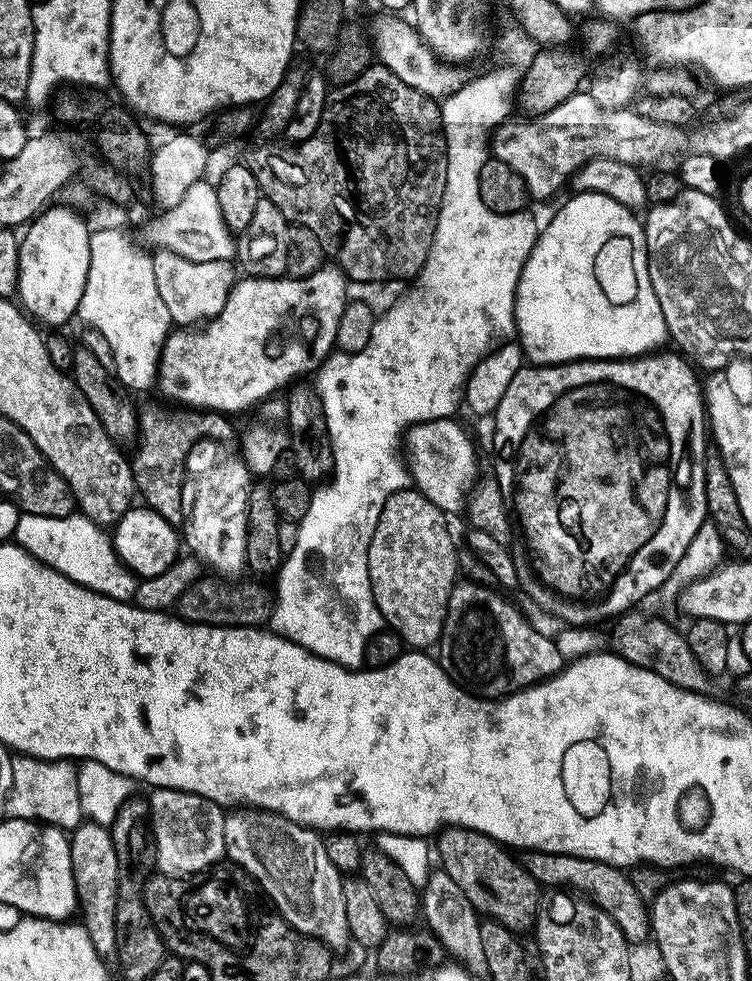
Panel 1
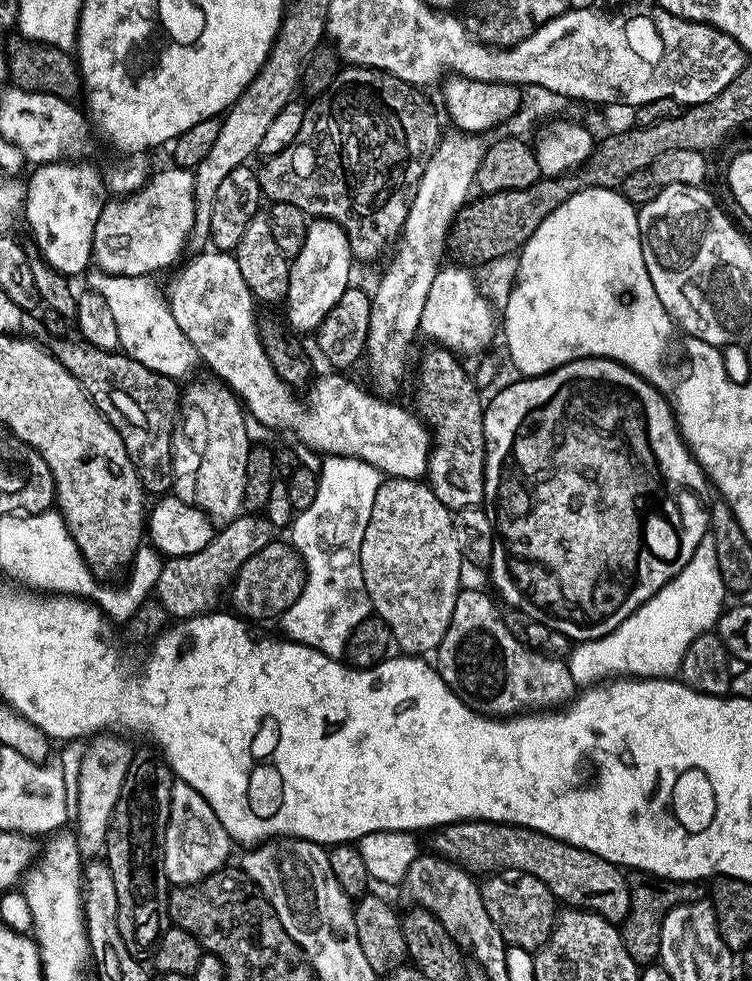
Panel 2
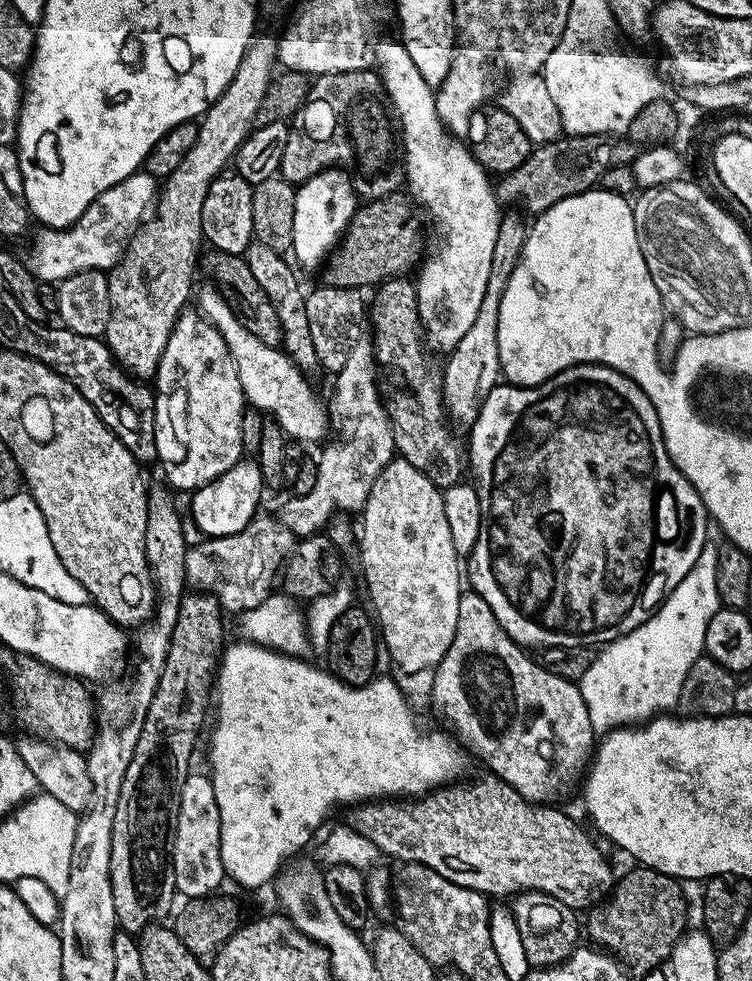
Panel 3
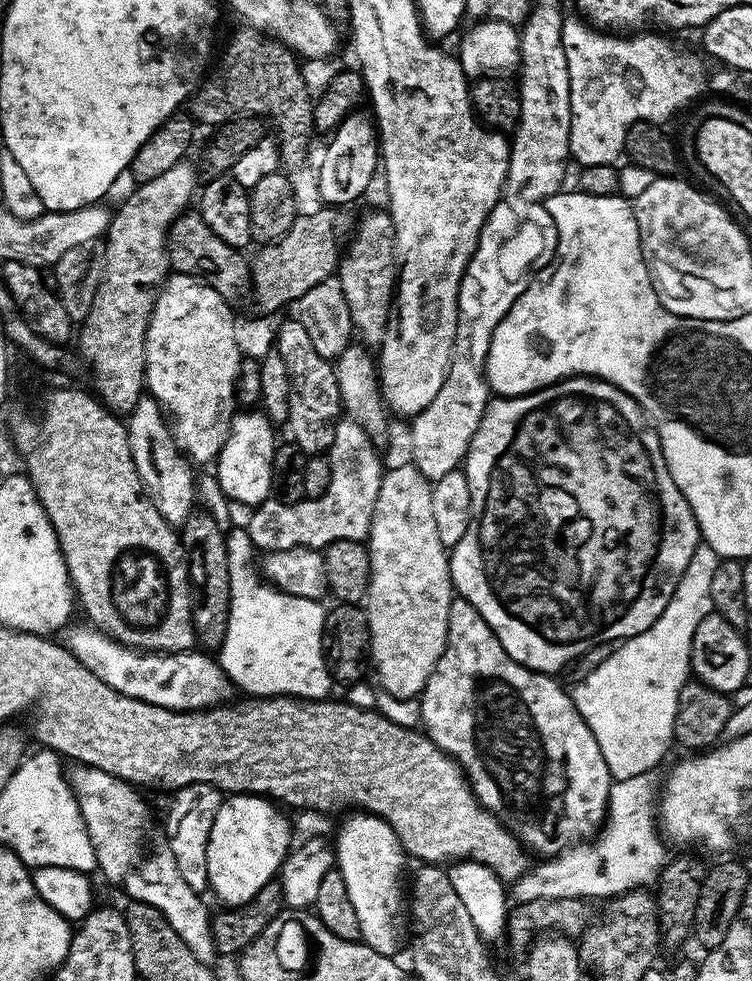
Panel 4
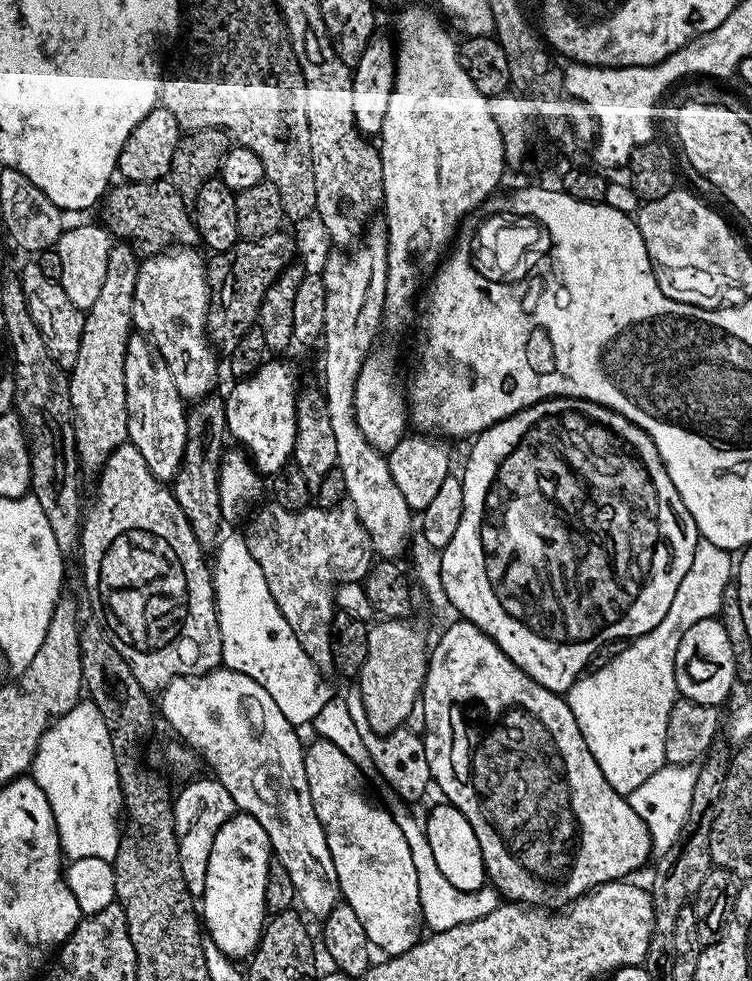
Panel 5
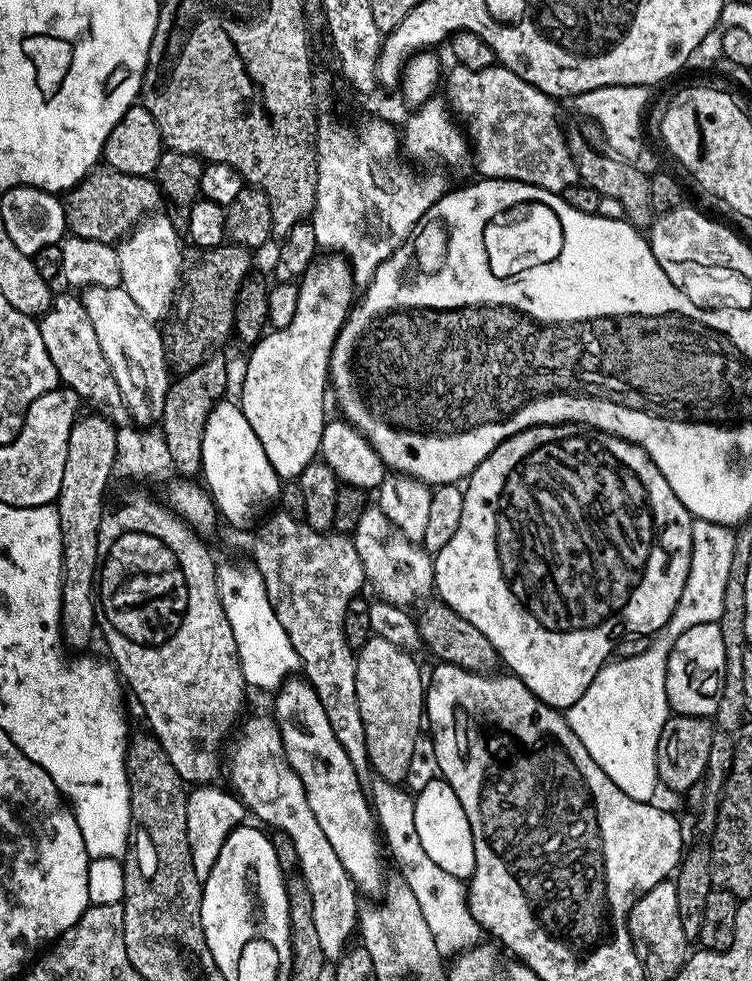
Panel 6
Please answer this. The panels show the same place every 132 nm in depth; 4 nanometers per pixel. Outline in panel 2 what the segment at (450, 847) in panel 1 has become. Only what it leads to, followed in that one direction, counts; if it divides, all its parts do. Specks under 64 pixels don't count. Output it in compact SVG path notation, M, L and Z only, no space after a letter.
M498 872L480 884L483 905L505 943L535 953L548 941L558 919L558 901L541 880L528 872Z

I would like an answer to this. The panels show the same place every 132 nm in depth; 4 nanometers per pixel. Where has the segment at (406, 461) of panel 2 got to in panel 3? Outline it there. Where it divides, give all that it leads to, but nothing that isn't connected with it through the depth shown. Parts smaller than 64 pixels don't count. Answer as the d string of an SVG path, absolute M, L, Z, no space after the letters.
M215 286L207 287L201 292L199 289L194 300L195 303L200 303L200 315L219 330L220 336L226 342L238 372L238 382L244 391L245 401L265 417L271 418L284 431L285 437L293 441L320 440L329 434L329 409L325 401L320 401L319 394L312 389L312 384L308 381L311 379L280 348L271 348L258 342L258 338L254 338L254 334L250 334L250 330L246 330L246 326L238 322L223 294Z

